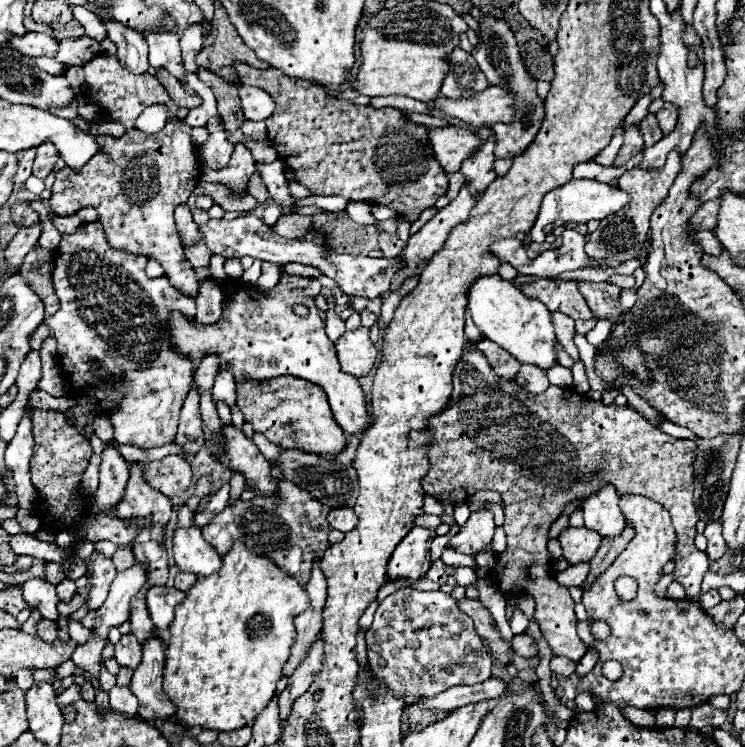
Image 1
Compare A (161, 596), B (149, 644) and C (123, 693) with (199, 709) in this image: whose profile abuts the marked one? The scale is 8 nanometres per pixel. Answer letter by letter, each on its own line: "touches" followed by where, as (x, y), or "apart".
A: touches (174, 611)
B: touches (162, 680)
C: apart

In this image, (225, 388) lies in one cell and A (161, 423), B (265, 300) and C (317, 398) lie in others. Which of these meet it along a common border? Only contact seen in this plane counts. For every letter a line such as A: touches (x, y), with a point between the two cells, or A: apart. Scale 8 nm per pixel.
A: apart
B: touches (231, 373)
C: touches (236, 395)

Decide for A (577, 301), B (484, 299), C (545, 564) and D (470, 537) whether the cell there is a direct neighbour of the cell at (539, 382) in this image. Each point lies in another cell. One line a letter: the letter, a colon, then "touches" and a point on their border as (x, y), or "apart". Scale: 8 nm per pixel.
A: apart
B: touches (534, 363)
C: touches (529, 390)
D: apart

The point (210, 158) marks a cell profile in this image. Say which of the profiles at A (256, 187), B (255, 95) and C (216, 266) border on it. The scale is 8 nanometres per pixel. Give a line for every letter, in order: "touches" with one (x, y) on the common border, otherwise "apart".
A: apart
B: apart
C: apart

